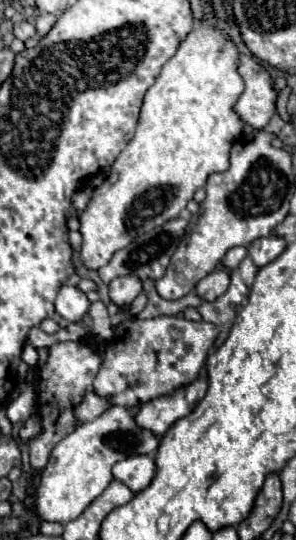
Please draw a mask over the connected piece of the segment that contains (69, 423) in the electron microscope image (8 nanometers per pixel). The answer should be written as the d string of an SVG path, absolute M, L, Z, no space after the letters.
M58 343L50 347L50 355L46 365L40 369L38 381L38 399L40 399L40 417L42 417L42 433L28 443L30 447L30 463L34 469L44 469L54 445L64 439L70 431L76 429L76 417L72 407L76 407L86 391L92 391L92 379L100 369L102 359L92 353L88 343Z

